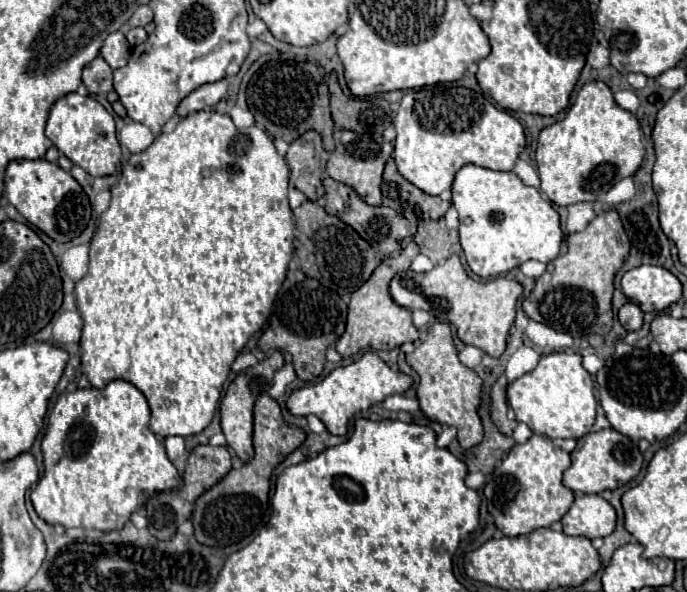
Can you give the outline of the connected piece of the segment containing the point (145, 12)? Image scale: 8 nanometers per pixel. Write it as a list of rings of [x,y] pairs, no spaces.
[[[140,6],[134,14],[132,14],[132,18],[128,20],[128,26],[146,26],[148,22],[152,20],[152,10],[148,8],[148,6]]]

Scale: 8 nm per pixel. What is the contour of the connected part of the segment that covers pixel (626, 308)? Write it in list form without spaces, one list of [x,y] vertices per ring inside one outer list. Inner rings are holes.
[[[626,302],[620,310],[618,310],[618,320],[620,324],[628,330],[634,332],[642,326],[642,310],[634,304],[634,302]]]

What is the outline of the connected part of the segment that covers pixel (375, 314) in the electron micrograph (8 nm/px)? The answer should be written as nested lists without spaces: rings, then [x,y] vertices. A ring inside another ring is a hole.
[[[410,242],[396,258],[386,258],[374,272],[372,276],[350,296],[348,304],[348,320],[346,320],[346,330],[336,342],[336,350],[342,358],[354,356],[362,348],[374,348],[374,350],[392,350],[402,346],[404,342],[416,342],[418,340],[418,330],[412,324],[410,310],[400,308],[388,294],[388,284],[394,278],[394,274],[409,270],[412,260],[420,252],[415,242]]]

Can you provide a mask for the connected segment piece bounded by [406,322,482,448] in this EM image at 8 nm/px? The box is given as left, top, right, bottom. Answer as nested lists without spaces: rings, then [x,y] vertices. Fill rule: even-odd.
[[[432,324],[428,328],[428,336],[426,340],[422,340],[420,344],[416,344],[416,350],[406,354],[406,362],[408,366],[412,366],[418,376],[420,376],[420,386],[416,390],[418,394],[418,402],[420,402],[420,410],[424,412],[424,416],[428,420],[434,420],[434,422],[440,422],[440,424],[446,424],[446,426],[454,426],[458,430],[458,442],[462,448],[472,448],[476,446],[480,440],[482,440],[482,424],[480,424],[480,418],[478,418],[478,404],[480,404],[480,386],[482,386],[482,380],[478,378],[478,374],[466,366],[460,364],[458,360],[458,352],[456,352],[456,346],[452,342],[452,330],[448,324]]]

